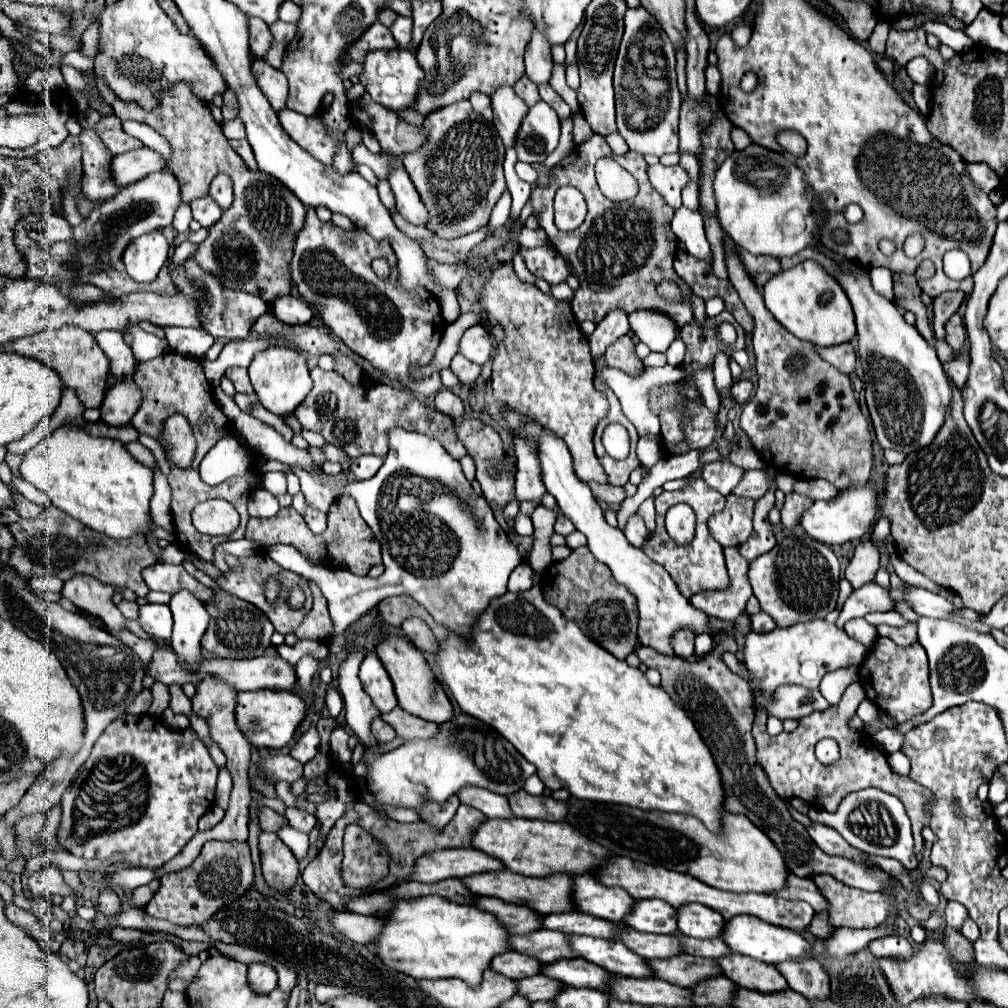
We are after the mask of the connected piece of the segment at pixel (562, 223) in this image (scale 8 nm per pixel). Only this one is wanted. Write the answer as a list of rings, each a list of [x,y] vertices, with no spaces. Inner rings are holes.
[[[572,186],[560,188],[554,198],[554,212],[554,222],[560,230],[576,230],[576,226],[580,226],[586,218],[584,196]]]

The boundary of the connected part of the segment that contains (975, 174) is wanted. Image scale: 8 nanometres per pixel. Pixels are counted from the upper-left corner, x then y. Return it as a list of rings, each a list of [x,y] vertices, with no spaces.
[[[978,162],[978,168],[968,168],[972,180],[976,180],[978,186],[982,186],[986,192],[992,192],[992,188],[1000,186],[1000,178],[994,176],[994,172],[990,170],[988,164]]]

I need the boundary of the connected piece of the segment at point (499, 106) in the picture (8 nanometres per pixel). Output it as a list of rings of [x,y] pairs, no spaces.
[[[510,86],[498,88],[496,94],[492,94],[492,108],[494,108],[494,126],[498,134],[502,136],[504,144],[508,148],[514,148],[516,134],[520,130],[522,118],[528,112],[528,106],[516,96],[516,92]]]

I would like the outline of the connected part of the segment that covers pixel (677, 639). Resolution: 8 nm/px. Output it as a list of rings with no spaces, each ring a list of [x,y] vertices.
[[[678,632],[672,638],[672,646],[674,646],[674,654],[680,658],[692,658],[694,656],[694,632]]]

